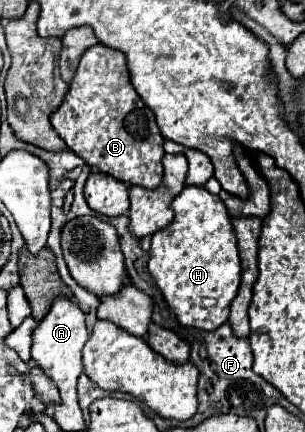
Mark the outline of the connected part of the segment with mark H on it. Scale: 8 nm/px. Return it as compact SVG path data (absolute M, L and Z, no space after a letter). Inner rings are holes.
M185 187L175 199L173 199L173 211L175 219L169 227L157 231L153 235L151 243L151 259L149 259L149 271L165 295L169 307L175 311L177 319L185 327L195 327L201 331L213 331L221 327L229 317L229 305L237 295L239 283L241 283L241 259L237 249L237 237L233 231L231 217L219 199L219 195L211 195L205 187ZM211 297L211 305L203 307L203 299Z

